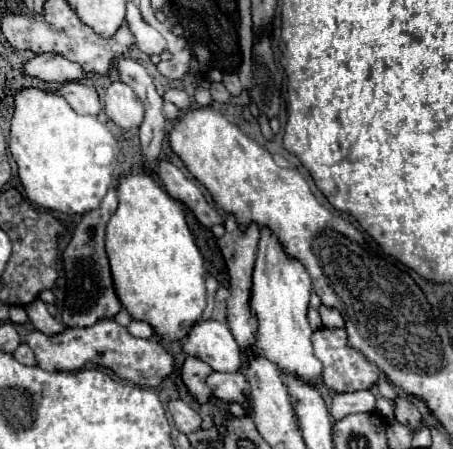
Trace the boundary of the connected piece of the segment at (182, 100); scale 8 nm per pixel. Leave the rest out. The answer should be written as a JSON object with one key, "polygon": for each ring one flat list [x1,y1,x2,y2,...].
{"polygon":[[167,89,165,95,163,95,163,99,165,101,171,101,171,103,183,107,183,109,189,109,191,107,191,97,183,89]]}

